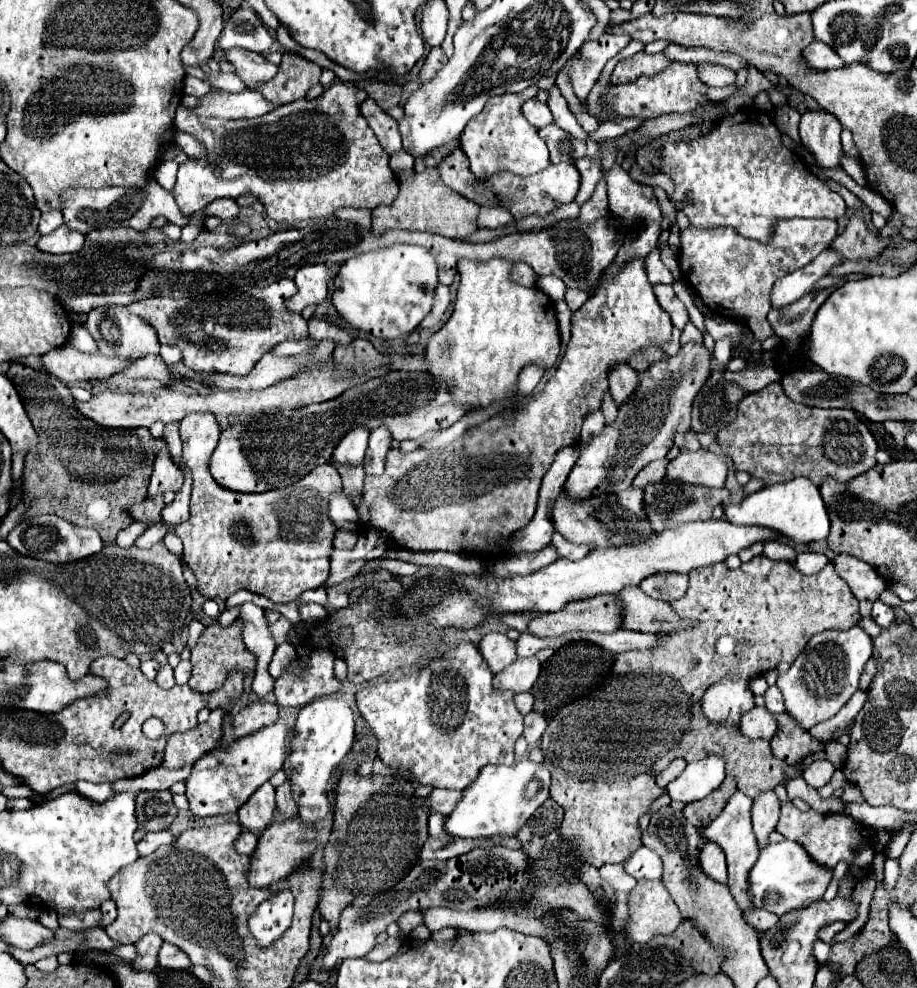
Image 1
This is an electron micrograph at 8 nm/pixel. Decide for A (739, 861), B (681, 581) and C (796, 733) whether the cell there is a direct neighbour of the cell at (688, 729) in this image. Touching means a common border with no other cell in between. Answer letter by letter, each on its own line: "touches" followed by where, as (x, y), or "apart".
A: touches (744, 794)
B: touches (686, 590)
C: touches (776, 756)

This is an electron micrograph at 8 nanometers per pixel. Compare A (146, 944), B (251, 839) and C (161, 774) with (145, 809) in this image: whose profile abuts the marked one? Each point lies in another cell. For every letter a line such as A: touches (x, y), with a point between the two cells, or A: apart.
A: apart
B: apart
C: touches (154, 790)

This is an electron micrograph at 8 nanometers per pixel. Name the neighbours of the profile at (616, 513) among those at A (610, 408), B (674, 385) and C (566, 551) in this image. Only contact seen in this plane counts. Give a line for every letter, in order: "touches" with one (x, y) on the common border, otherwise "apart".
A: apart
B: touches (594, 494)
C: touches (573, 542)

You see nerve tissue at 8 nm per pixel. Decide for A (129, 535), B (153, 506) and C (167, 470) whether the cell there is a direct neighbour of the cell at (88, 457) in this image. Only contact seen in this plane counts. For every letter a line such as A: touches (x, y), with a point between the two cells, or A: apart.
A: touches (120, 531)
B: touches (133, 505)
C: touches (152, 468)

